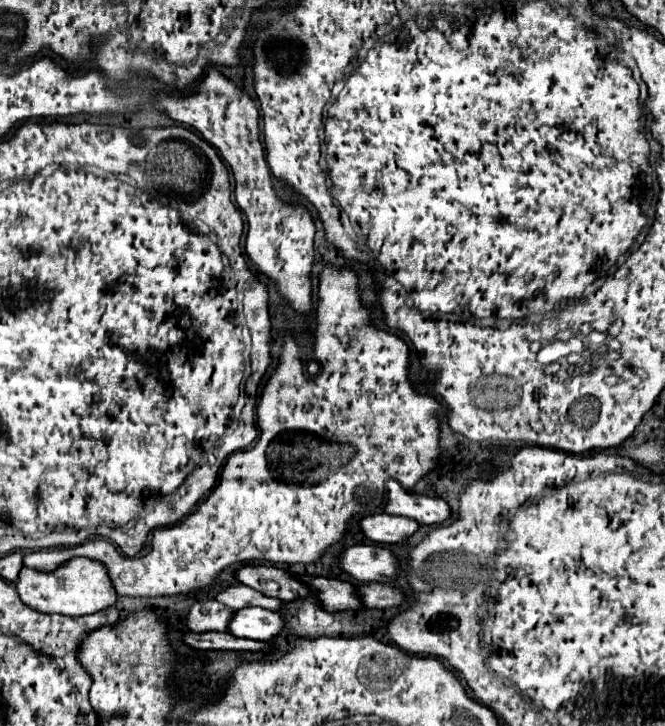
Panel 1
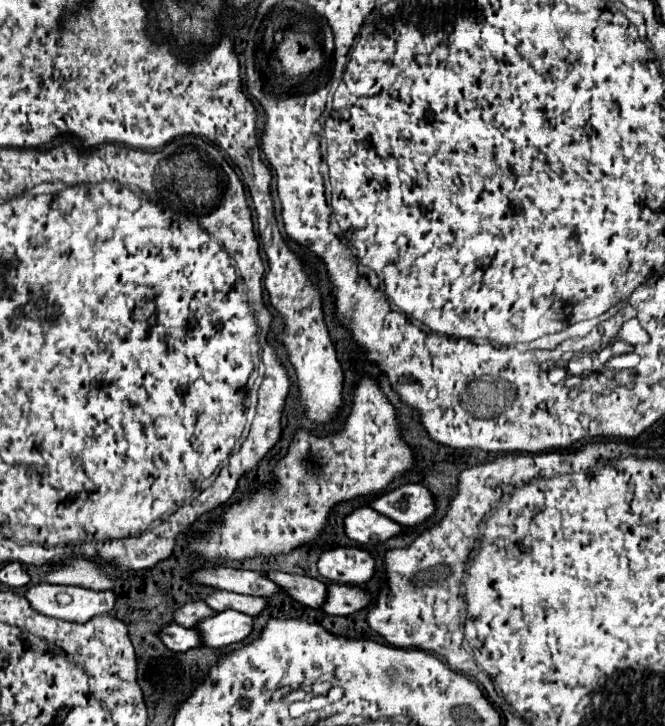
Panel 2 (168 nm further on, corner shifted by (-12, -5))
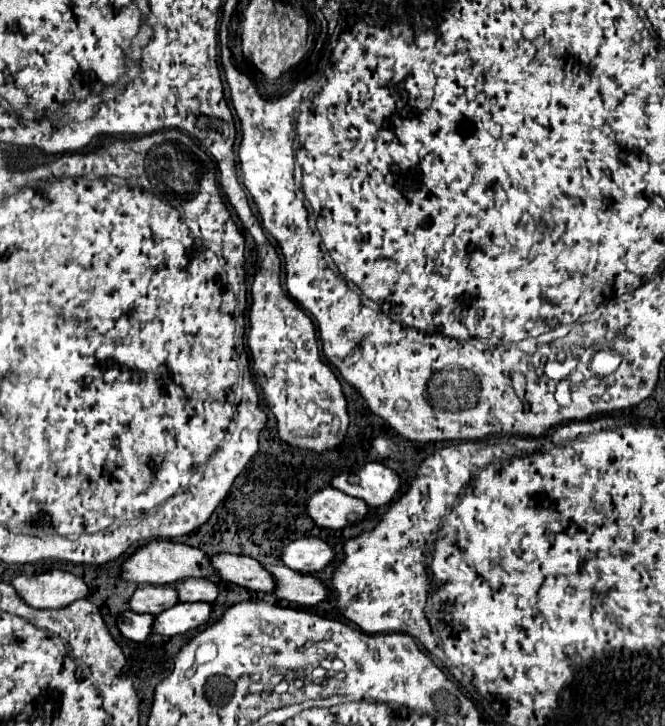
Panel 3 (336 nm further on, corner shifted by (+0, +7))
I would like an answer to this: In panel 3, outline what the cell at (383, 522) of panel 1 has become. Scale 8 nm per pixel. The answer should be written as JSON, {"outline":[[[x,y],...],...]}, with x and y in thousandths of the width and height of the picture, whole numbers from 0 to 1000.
{"outline":[[[493,669],[463,686],[463,711],[481,727],[520,727],[538,722],[553,708],[553,697],[541,686],[520,683],[517,678]]]}

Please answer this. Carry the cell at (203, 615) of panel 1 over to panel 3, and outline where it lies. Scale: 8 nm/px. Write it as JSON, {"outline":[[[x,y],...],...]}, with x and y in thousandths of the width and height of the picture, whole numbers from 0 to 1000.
{"outline":[[[211,807],[195,824],[195,837],[208,846],[235,848],[268,829],[271,826],[265,826],[265,810],[259,807]]]}

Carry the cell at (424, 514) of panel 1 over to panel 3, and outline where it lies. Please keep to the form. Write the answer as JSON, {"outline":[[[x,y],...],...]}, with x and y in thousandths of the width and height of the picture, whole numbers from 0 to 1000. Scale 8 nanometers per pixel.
{"outline":[[[547,639],[535,647],[517,647],[496,667],[523,683],[547,689],[556,700],[586,694],[602,678],[602,656],[577,639]]]}

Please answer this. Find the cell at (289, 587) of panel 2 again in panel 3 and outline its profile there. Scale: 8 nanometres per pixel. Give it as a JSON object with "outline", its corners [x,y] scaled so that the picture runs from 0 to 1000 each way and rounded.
{"outline":[[[325,763],[319,766],[319,780],[325,782],[334,799],[343,799],[388,815],[412,815],[415,802],[409,802],[409,791],[403,791],[400,782],[376,766]]]}

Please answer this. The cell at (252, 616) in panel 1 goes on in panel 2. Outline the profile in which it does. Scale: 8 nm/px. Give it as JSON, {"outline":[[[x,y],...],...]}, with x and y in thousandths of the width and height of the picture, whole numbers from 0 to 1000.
{"outline":[[[337,840],[301,854],[295,868],[304,879],[304,890],[334,893],[364,884],[379,871],[379,848],[367,848],[355,840]]]}

